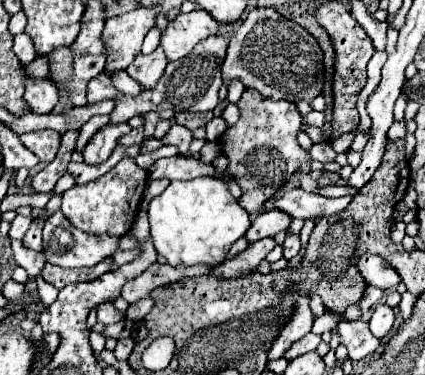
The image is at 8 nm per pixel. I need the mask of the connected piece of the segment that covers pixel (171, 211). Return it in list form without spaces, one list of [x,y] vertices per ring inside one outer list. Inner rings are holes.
[[[194,178],[194,180],[186,180],[186,182],[178,182],[178,180],[170,182],[170,186],[150,202],[148,214],[150,214],[154,246],[156,246],[158,254],[168,260],[170,266],[178,266],[178,264],[186,264],[186,266],[214,264],[214,266],[218,266],[224,262],[224,256],[228,254],[230,246],[238,238],[242,238],[250,228],[250,214],[246,210],[242,210],[242,206],[230,194],[228,186],[218,178]]]

